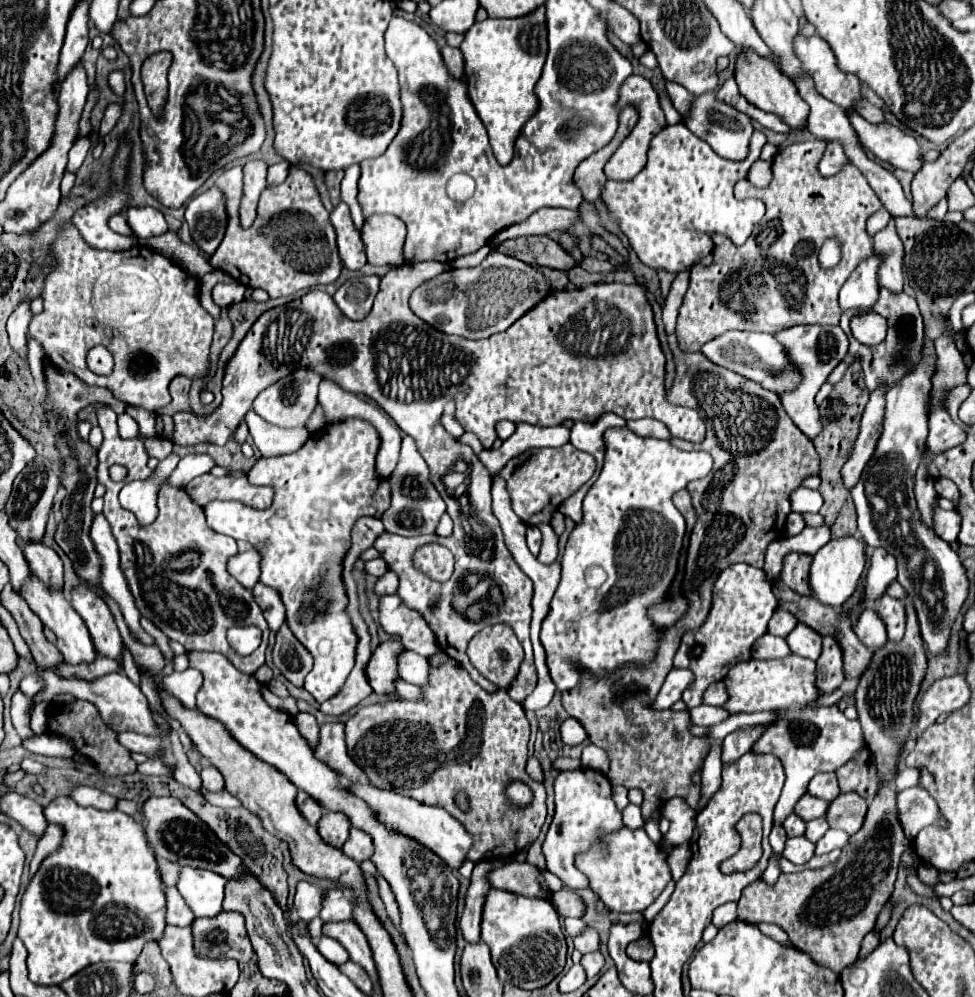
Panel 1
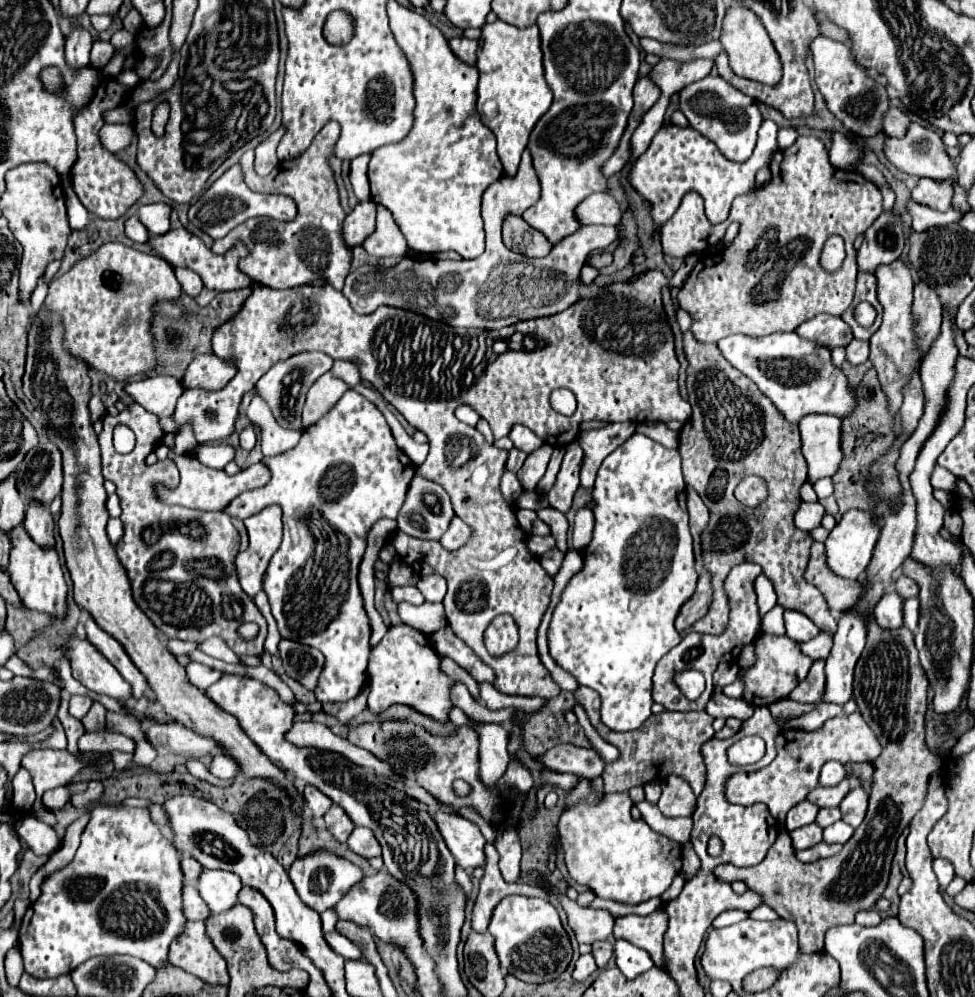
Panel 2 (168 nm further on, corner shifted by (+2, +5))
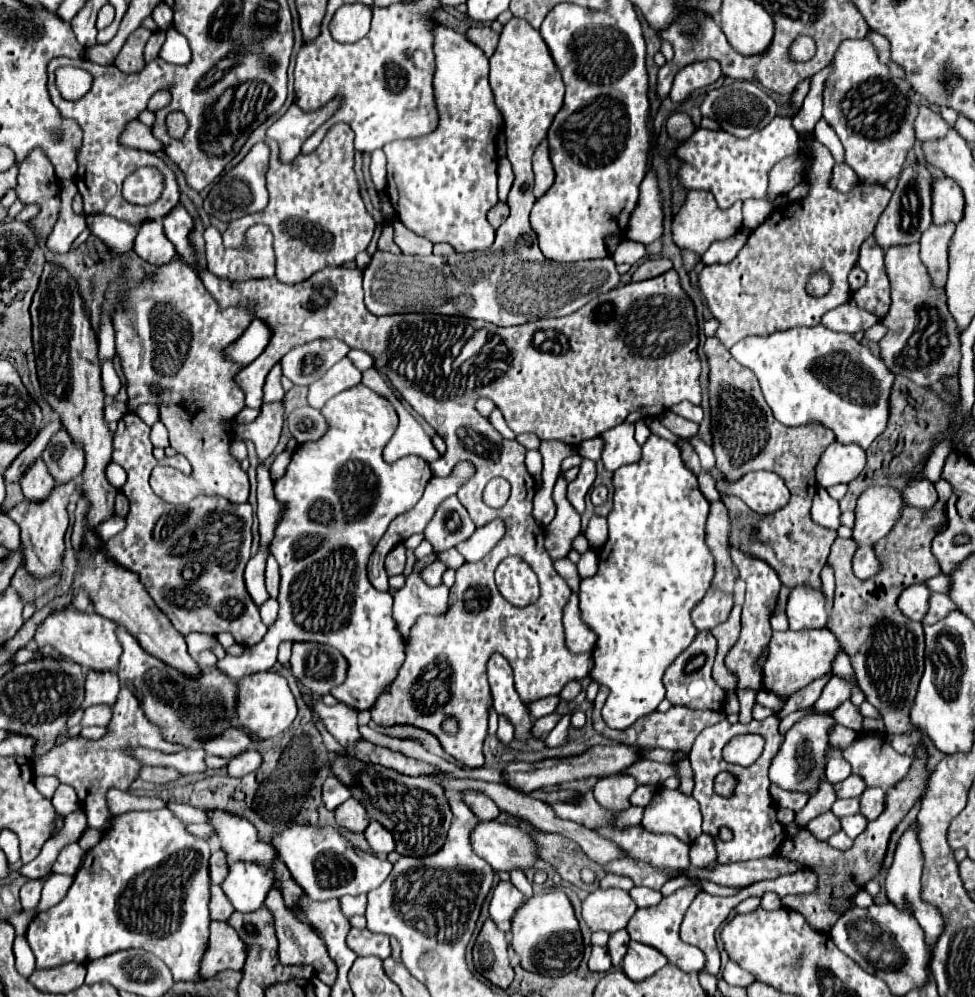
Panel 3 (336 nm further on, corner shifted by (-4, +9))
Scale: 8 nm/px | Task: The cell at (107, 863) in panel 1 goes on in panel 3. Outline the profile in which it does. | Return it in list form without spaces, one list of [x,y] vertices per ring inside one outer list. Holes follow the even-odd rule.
[[[167,808],[161,810],[151,810],[151,812],[127,812],[121,816],[111,816],[111,824],[107,830],[103,830],[103,838],[101,842],[97,842],[91,850],[87,850],[85,858],[83,858],[83,866],[77,870],[73,884],[67,892],[67,896],[53,908],[35,914],[35,918],[31,920],[29,928],[27,928],[27,942],[37,958],[37,968],[55,968],[67,962],[79,962],[79,964],[87,964],[91,960],[97,960],[101,956],[119,952],[119,950],[127,950],[127,948],[143,948],[151,954],[155,954],[159,960],[163,960],[167,964],[167,968],[171,970],[175,980],[199,980],[199,962],[201,956],[207,948],[207,940],[209,940],[209,910],[207,910],[207,902],[209,902],[209,872],[207,872],[207,860],[209,860],[209,844],[205,840],[199,840],[195,836],[191,836],[185,828],[183,822],[179,818],[175,818]]]

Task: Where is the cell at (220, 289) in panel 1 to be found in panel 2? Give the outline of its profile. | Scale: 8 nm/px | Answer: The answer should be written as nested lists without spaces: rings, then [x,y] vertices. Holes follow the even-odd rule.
[[[179,228],[179,230],[171,230],[169,234],[163,234],[161,238],[151,238],[149,244],[155,246],[157,252],[159,252],[167,262],[171,262],[175,268],[179,268],[179,266],[185,268],[185,264],[187,264],[189,270],[193,270],[193,272],[197,272],[197,274],[201,276],[203,284],[205,284],[209,290],[227,292],[227,290],[249,288],[249,286],[253,284],[253,280],[251,280],[247,274],[243,274],[243,272],[239,270],[239,266],[237,266],[237,264],[239,264],[239,258],[245,258],[245,256],[249,254],[249,250],[247,250],[247,246],[245,246],[243,242],[237,242],[237,246],[233,246],[233,248],[227,250],[225,254],[215,254],[211,248],[205,246],[205,242],[203,242],[199,236],[187,232],[185,228]]]

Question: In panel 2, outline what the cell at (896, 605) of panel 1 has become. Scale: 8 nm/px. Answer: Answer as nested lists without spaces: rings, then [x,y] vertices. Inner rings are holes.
[[[919,598],[905,600],[905,626],[915,632],[919,624]]]

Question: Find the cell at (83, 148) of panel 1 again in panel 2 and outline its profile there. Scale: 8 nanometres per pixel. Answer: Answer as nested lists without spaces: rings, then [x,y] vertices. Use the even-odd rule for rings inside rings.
[[[107,124],[105,128],[101,128],[101,140],[107,146],[107,150],[113,154],[127,148],[133,136],[135,136],[135,128],[131,124]]]

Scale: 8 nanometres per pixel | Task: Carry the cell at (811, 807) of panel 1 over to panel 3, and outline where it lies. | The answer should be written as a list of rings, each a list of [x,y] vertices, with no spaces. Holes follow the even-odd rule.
[[[851,774],[843,782],[835,784],[835,794],[837,794],[837,798],[857,798],[863,794],[865,788],[867,788],[865,782],[857,774]]]

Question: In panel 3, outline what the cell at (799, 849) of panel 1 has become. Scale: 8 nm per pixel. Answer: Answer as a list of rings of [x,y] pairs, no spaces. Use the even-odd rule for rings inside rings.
[[[825,812],[825,814],[817,816],[815,820],[811,820],[805,828],[807,828],[817,840],[827,840],[831,834],[835,834],[837,830],[841,830],[841,824],[839,824],[839,818],[837,818],[833,812]]]

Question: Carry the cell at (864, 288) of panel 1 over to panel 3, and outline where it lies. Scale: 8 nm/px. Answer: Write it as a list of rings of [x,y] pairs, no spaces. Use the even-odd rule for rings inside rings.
[[[913,162],[901,172],[897,190],[893,192],[891,202],[879,216],[879,222],[873,230],[875,242],[879,242],[883,250],[891,246],[909,246],[913,242],[919,242],[921,234],[929,228],[931,224],[931,182],[933,178],[925,162]]]

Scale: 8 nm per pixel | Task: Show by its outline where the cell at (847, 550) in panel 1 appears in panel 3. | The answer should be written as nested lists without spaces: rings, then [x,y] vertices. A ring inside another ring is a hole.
[[[873,486],[869,490],[865,490],[859,500],[857,500],[857,508],[855,508],[855,526],[853,526],[853,540],[857,544],[857,552],[853,554],[853,572],[857,578],[871,578],[877,574],[879,564],[875,560],[875,542],[879,542],[881,538],[885,538],[891,528],[895,526],[895,522],[901,516],[901,492],[889,486]]]

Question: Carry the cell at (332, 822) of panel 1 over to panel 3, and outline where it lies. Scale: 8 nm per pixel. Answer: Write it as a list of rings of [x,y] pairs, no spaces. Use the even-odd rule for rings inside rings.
[[[349,798],[347,802],[343,802],[341,806],[335,808],[335,820],[337,820],[337,826],[341,826],[349,832],[363,832],[369,824],[369,816],[367,816],[365,808],[355,798]]]

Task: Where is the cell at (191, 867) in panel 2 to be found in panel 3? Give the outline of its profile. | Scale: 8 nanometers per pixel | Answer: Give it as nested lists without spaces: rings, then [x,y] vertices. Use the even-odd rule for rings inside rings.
[[[221,850],[211,854],[209,874],[211,874],[211,884],[221,884],[223,878],[227,876],[227,860],[225,860],[225,854]]]

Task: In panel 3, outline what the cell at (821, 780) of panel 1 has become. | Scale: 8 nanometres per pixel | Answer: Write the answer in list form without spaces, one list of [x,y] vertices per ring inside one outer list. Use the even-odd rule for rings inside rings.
[[[831,756],[829,762],[827,762],[827,768],[825,768],[825,778],[831,782],[831,784],[837,784],[837,782],[843,782],[847,776],[851,774],[851,766],[849,762],[843,758],[843,756]]]

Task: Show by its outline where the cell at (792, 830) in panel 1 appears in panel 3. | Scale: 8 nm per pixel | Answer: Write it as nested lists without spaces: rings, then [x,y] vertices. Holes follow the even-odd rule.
[[[823,780],[819,784],[819,790],[809,798],[809,802],[805,804],[803,810],[799,810],[795,814],[795,822],[799,822],[799,826],[805,826],[809,820],[817,818],[823,812],[829,812],[833,802],[837,800],[835,792],[833,792],[833,784],[829,784],[827,780]]]

